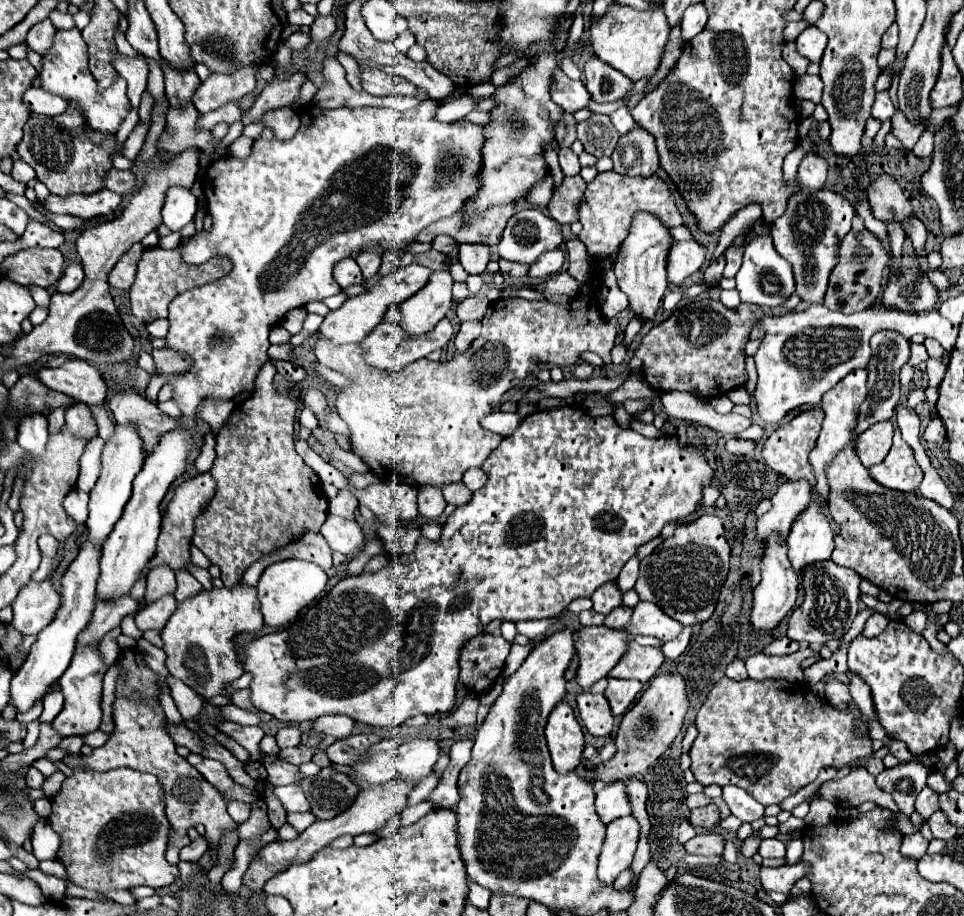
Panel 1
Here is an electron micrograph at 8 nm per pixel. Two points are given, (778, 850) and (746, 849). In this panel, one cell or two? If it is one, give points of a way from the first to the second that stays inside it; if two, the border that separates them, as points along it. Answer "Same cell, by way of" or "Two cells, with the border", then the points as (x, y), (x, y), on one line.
Two cells, with the border (758, 853), (760, 844), (762, 843), (763, 839)

